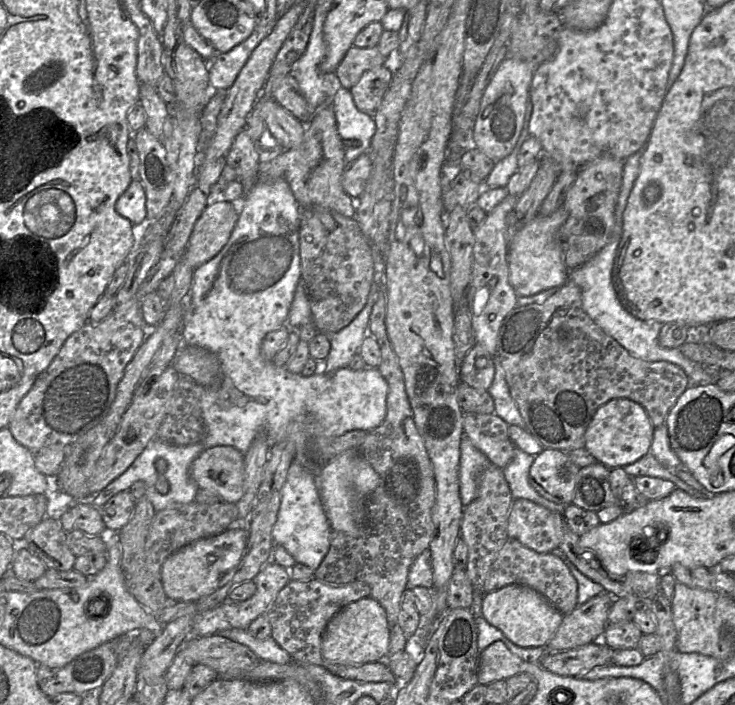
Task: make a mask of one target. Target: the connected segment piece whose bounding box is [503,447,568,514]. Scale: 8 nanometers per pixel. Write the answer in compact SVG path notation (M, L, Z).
M518 447L512 461L503 469L513 499L527 499L551 511L563 514L565 504L556 504L539 495L529 484L529 470L537 455L528 454Z

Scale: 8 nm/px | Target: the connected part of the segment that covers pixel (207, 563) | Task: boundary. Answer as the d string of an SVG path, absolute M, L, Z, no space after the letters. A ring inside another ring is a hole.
M230 526L223 532L191 542L170 555L162 564L161 581L172 602L193 602L211 594L220 579L237 566L245 552L248 531Z

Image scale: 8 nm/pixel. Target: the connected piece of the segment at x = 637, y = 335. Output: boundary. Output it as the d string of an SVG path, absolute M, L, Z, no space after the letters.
M640 149L624 161L622 185L615 209L615 228L613 241L604 246L593 258L582 266L570 270L568 280L574 282L582 293L582 304L584 311L591 319L608 335L613 337L633 357L645 361L667 361L681 367L689 378L690 385L703 385L710 383L712 373L709 367L690 360L680 348L665 348L659 344L658 336L663 326L658 321L644 321L634 317L620 302L612 280L612 269L618 252L618 246L622 236L623 213L628 197L637 179L641 158L644 149Z

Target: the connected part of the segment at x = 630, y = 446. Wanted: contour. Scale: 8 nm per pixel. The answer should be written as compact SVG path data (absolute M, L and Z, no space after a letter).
M615 398L600 406L585 432L585 450L609 469L624 467L650 452L655 427L646 410L627 398Z

